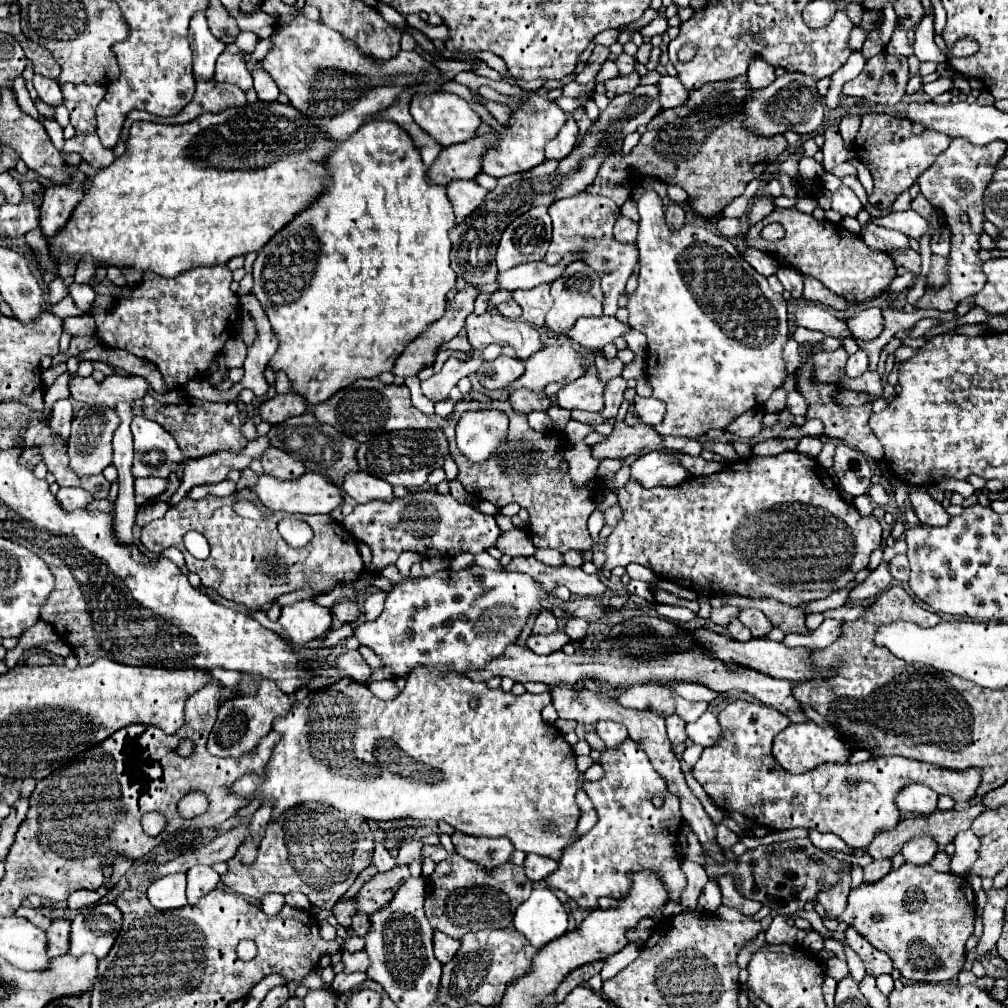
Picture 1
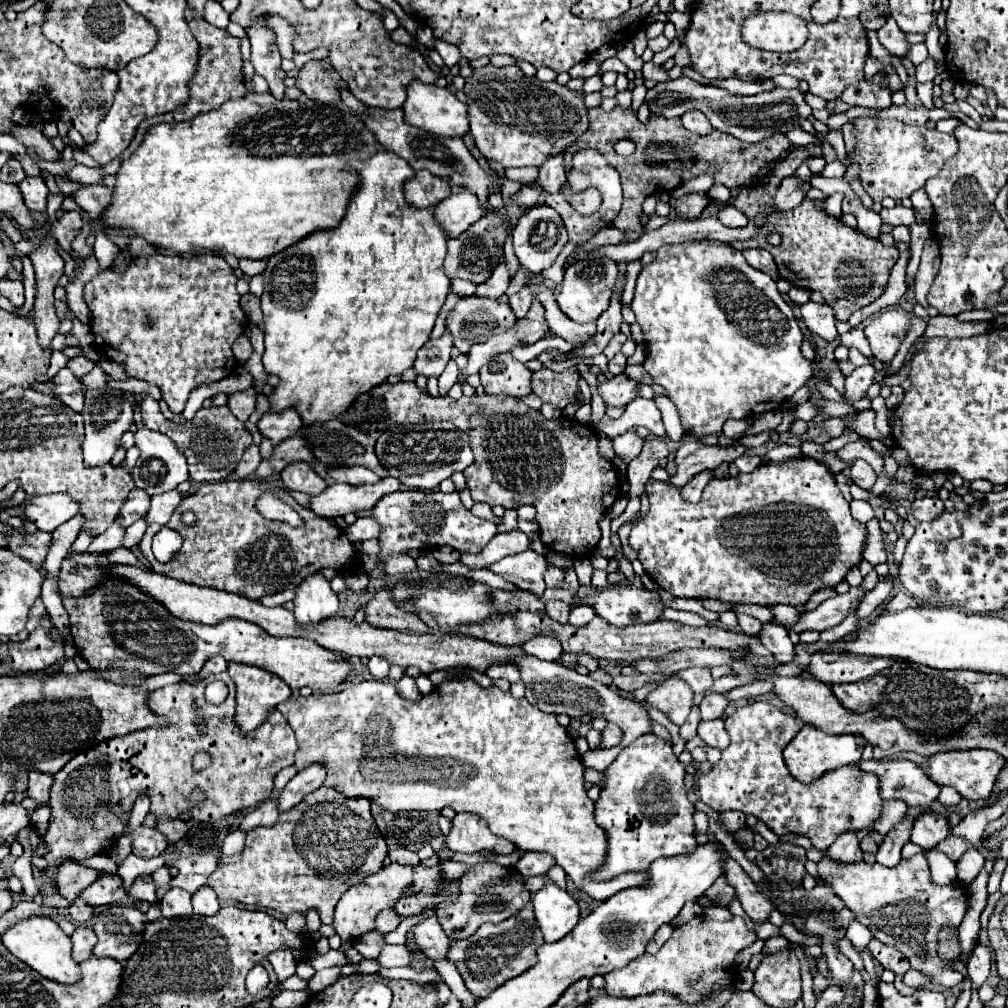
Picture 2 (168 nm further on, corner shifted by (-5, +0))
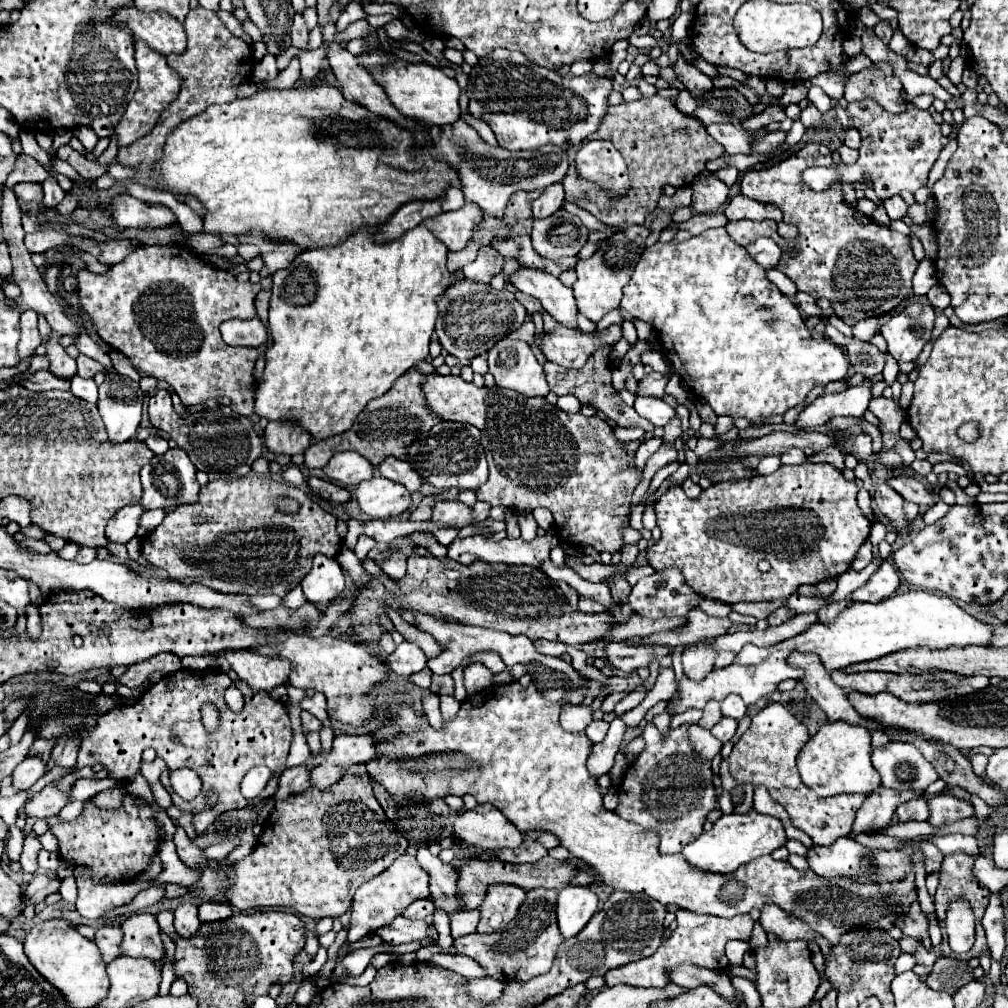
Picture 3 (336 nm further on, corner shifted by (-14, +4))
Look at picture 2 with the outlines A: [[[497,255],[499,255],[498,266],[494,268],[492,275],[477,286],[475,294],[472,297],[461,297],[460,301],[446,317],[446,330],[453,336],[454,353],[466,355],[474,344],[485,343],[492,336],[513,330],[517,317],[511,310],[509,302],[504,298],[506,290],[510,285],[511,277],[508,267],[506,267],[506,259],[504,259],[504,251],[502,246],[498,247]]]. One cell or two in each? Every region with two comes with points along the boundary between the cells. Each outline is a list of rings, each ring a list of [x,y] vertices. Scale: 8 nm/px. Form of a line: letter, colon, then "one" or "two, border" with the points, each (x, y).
A: two, border (474, 295), (488, 298), (504, 298)

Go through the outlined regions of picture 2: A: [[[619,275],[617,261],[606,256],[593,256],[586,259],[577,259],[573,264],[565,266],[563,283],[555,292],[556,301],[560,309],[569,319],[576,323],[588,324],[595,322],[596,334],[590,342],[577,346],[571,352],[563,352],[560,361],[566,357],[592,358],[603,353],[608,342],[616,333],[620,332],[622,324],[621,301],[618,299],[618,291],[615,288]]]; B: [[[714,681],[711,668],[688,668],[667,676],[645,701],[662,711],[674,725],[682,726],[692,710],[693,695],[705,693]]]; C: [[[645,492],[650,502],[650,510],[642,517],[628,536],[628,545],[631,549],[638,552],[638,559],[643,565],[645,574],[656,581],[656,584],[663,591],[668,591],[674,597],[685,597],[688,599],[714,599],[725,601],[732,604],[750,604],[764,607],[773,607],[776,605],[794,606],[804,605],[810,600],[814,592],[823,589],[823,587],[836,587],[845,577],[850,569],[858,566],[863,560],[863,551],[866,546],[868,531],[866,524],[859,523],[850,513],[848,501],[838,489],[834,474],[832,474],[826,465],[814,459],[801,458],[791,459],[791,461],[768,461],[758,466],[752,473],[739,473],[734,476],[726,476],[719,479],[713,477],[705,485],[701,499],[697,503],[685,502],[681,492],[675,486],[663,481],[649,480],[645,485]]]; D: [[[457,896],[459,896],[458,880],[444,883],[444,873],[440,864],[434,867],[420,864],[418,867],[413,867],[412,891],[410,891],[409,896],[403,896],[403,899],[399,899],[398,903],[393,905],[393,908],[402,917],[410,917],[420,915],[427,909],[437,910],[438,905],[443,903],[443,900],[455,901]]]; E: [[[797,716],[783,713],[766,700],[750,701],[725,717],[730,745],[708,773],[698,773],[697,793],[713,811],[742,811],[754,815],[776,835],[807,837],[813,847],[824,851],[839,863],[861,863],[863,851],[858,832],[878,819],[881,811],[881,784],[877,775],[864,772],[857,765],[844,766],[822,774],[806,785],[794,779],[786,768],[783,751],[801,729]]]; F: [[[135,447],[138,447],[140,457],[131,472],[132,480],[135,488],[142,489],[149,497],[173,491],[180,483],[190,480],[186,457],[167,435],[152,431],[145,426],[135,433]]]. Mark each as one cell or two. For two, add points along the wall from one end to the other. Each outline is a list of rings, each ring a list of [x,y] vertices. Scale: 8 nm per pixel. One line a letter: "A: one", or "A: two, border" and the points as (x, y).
A: two, border (616, 291), (611, 295), (609, 305), (594, 321)
B: two, border (675, 674), (686, 683), (694, 693)
C: one
D: one
E: two, border (858, 831), (854, 829), (846, 830), (824, 851)
F: one

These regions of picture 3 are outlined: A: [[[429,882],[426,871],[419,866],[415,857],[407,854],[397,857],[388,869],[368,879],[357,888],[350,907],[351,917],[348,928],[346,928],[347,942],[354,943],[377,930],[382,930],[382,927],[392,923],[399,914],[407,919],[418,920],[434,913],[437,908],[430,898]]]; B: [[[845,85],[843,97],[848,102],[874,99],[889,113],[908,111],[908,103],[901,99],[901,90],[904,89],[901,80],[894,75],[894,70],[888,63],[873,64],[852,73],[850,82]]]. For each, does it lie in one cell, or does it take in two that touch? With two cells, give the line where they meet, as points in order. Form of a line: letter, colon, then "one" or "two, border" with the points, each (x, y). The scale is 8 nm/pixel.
A: two, border (429, 898), (417, 898), (399, 913)
B: one

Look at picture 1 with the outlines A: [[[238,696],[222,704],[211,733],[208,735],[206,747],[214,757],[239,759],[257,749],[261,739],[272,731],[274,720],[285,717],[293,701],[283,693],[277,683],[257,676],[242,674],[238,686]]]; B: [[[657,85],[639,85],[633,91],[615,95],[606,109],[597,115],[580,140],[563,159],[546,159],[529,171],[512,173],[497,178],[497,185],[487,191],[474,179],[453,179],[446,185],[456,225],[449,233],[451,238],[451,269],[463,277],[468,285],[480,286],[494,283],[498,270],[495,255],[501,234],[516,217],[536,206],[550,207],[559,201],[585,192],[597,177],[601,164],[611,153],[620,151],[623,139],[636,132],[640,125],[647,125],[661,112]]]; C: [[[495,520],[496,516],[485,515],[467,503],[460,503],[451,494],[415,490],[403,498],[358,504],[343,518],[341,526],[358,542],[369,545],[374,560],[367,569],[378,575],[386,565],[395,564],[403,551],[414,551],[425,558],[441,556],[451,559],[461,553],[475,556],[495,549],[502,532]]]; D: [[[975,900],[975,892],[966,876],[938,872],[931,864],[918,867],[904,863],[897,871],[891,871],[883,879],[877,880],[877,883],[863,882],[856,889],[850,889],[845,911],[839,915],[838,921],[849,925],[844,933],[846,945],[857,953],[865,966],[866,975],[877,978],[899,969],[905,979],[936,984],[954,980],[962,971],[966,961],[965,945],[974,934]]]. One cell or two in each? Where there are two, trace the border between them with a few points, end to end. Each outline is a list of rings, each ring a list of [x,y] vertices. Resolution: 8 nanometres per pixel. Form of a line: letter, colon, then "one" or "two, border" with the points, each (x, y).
A: one
B: two, border (489, 191), (476, 209), (456, 224)
C: one
D: two, border (849, 927), (852, 927), (877, 949), (881, 950), (891, 961), (894, 968)

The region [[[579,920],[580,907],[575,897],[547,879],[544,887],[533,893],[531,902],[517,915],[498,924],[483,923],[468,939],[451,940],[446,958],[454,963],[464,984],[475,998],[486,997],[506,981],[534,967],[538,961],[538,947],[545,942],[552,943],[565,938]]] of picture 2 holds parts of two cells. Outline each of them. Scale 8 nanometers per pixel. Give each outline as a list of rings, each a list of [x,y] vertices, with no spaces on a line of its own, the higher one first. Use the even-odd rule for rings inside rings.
[[[549,879],[540,891],[533,893],[531,904],[535,922],[538,922],[539,930],[547,943],[565,938],[580,920],[580,907],[575,897]]]
[[[529,902],[517,915],[501,923],[483,923],[472,937],[451,940],[446,958],[454,963],[473,996],[481,998],[534,967],[538,961],[538,947],[544,943],[543,933],[535,922],[534,908]]]

